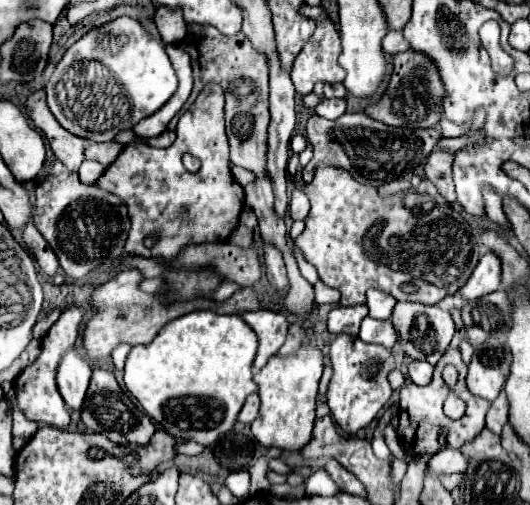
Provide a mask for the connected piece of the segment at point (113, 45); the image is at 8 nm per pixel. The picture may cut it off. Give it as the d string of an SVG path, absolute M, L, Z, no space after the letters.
M117 18L115 22L109 22L85 34L65 52L45 86L47 104L57 122L71 134L93 142L111 142L117 132L129 130L143 118L155 114L175 94L175 90L177 74L171 66L163 42L151 36L147 28L135 18Z

